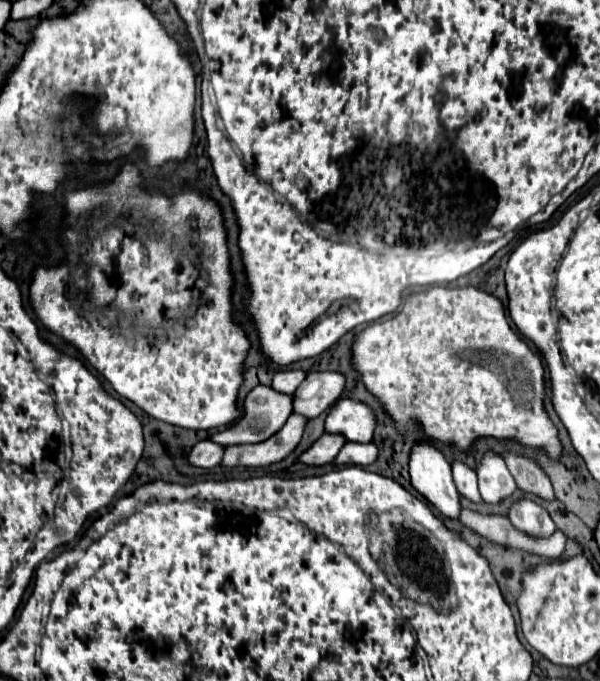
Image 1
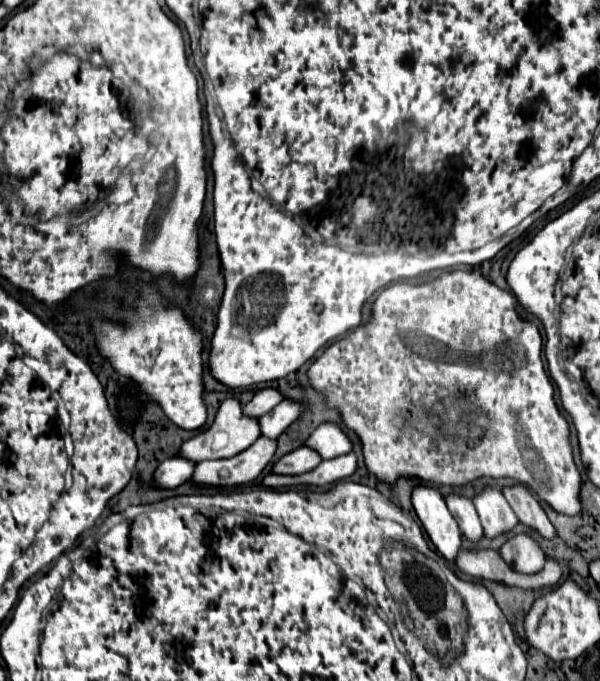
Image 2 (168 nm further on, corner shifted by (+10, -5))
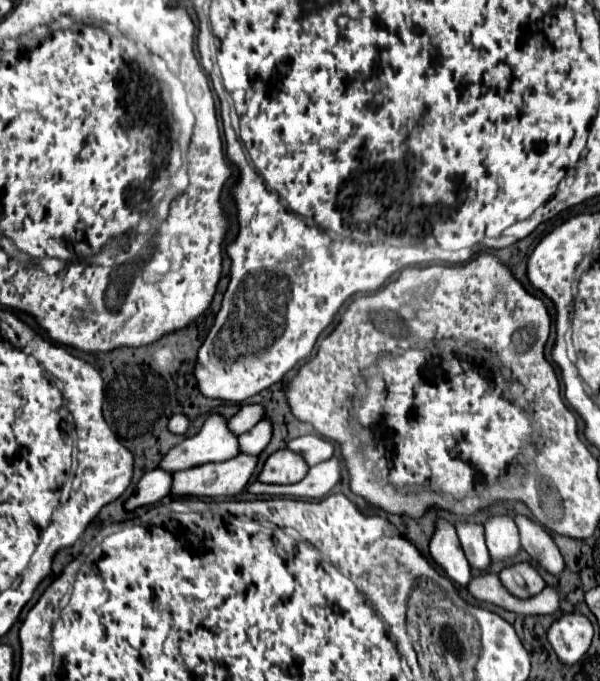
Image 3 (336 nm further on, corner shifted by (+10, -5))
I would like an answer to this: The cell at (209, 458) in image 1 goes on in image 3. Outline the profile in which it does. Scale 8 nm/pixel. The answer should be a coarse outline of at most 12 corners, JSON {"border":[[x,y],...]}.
{"border":[[154,468],[136,484],[126,510],[156,504],[170,494],[172,474]]}

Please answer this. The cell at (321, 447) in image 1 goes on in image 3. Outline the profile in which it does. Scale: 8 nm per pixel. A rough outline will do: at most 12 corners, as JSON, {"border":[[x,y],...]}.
{"border":[[284,448],[266,460],[258,480],[296,484],[308,462]]}

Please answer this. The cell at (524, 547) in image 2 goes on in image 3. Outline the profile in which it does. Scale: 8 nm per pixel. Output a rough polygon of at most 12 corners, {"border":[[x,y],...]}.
{"border":[[530,562],[506,566],[500,580],[518,598],[546,586]]}

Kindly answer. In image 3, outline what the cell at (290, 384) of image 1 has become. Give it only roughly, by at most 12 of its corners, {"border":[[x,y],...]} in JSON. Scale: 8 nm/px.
{"border":[[244,404],[228,420],[234,434],[244,434],[264,418],[260,404]]}

